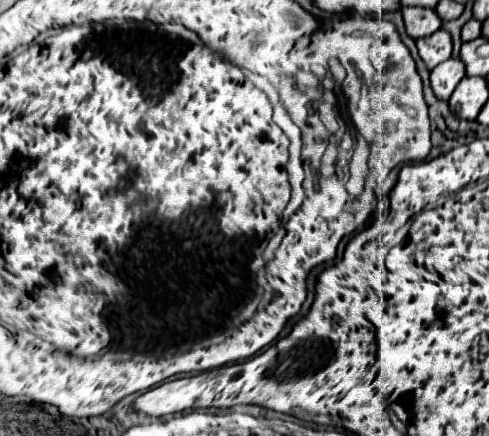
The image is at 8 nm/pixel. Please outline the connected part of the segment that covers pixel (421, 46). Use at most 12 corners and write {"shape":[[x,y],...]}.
{"shape":[[443,29],[419,39],[427,69],[451,57],[451,35]]}

